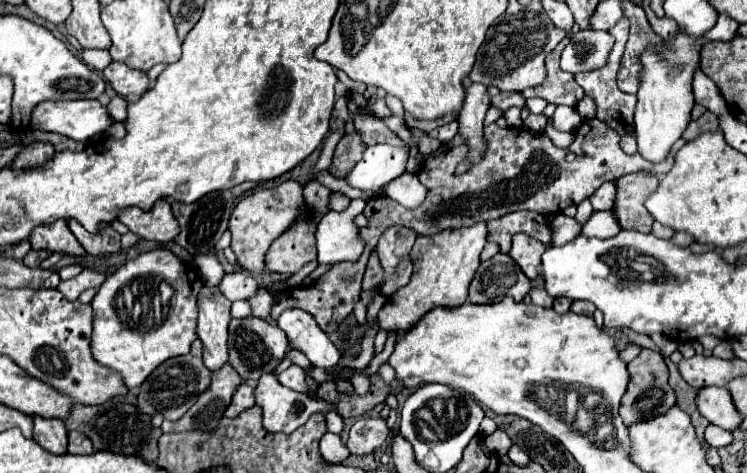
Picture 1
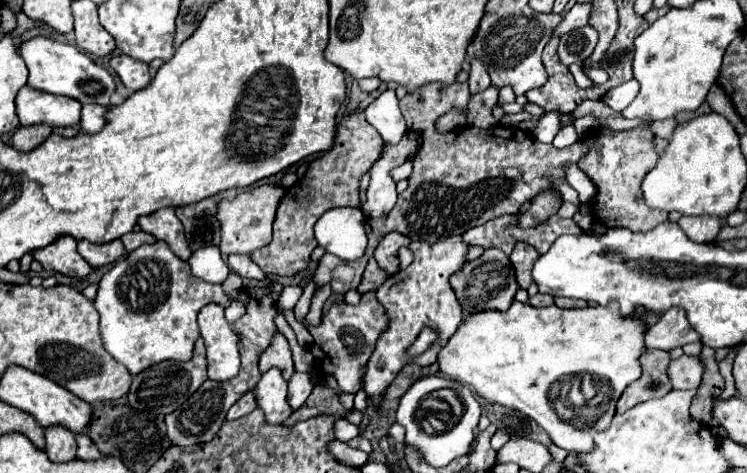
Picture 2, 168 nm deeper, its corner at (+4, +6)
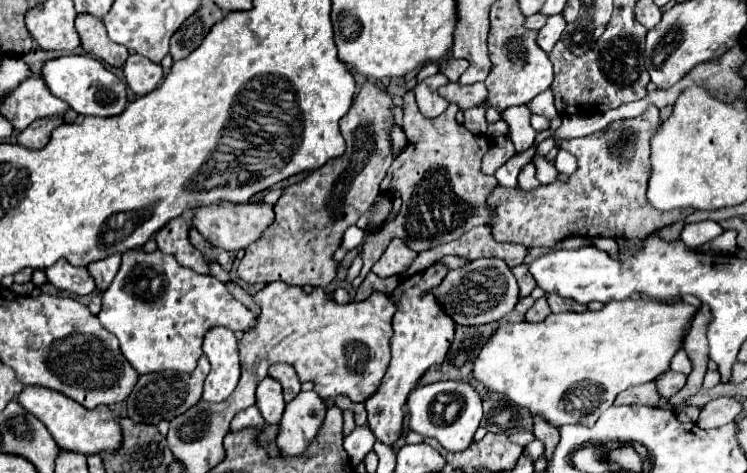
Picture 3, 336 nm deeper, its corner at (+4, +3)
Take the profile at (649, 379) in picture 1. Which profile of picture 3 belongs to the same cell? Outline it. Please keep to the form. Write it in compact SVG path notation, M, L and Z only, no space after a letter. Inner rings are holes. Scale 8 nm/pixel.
M646 382L642 386L634 386L634 388L628 388L624 390L622 394L616 396L614 400L616 406L622 406L622 404L644 404L644 406L658 406L660 404L660 394L656 390L656 382Z

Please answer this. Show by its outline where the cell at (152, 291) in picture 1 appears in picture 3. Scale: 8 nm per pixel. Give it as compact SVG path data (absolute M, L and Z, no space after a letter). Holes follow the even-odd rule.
M128 250L112 284L102 292L100 324L120 340L120 350L138 374L176 370L192 372L202 354L202 338L210 326L228 326L234 332L252 328L256 316L238 302L226 286L210 276L198 274L160 250L146 254Z

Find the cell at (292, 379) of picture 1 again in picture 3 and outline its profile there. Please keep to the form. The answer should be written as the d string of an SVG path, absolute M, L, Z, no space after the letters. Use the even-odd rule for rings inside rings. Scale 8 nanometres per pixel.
M300 392L292 402L288 402L276 438L280 452L284 456L302 454L308 440L316 436L316 428L320 428L324 414L324 400L316 392Z

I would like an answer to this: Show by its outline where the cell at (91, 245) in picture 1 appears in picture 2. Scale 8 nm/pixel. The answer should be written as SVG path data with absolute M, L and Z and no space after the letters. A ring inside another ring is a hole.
M120 239L104 243L104 245L92 245L88 241L78 241L78 253L88 261L92 269L100 269L104 265L110 265L118 261L124 255L124 245Z

